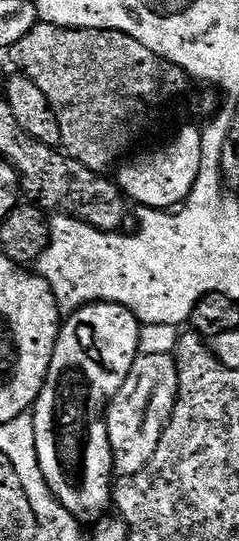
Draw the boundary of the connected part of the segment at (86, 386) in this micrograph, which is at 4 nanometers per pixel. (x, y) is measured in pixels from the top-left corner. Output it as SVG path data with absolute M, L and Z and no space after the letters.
M92 302L89 306L72 311L61 323L47 380L37 398L37 405L31 411L39 468L43 468L43 476L59 504L63 504L67 512L85 524L96 523L106 513L104 510L110 509L113 500L115 471L105 412L119 388L123 388L123 380L127 380L131 364L137 359L141 327L142 323L132 312L114 302Z

